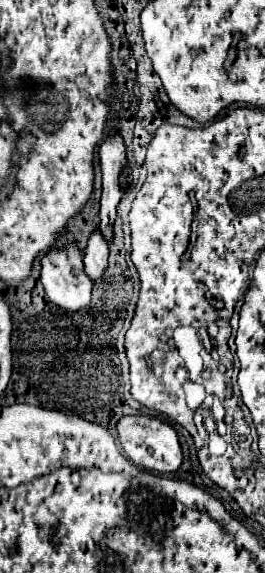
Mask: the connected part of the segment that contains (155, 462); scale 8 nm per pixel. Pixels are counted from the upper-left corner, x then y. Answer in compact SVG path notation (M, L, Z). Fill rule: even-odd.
M125 415L117 423L117 433L125 455L135 465L141 465L143 469L155 471L155 473L171 473L179 469L183 459L179 439L177 439L177 433L167 423L149 415Z

